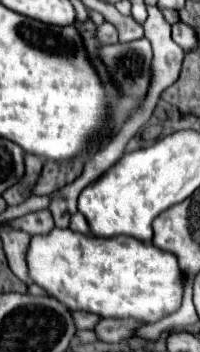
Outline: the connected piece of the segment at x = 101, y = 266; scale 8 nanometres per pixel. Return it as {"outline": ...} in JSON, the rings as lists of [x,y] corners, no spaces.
{"outline":[[[54,228],[50,234],[30,238],[26,266],[30,280],[70,310],[86,310],[102,318],[138,318],[152,324],[176,312],[184,294],[176,256],[130,236],[94,238],[70,228]]]}

